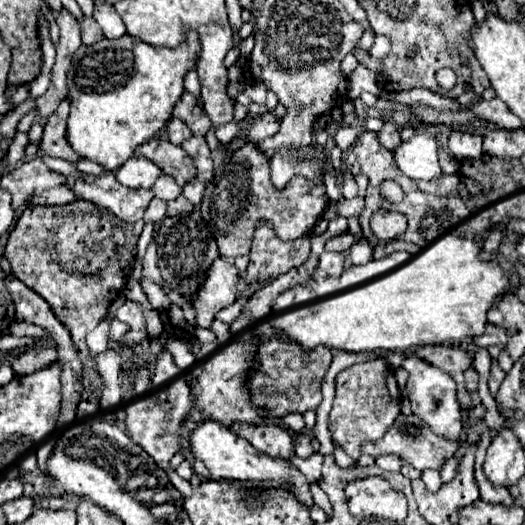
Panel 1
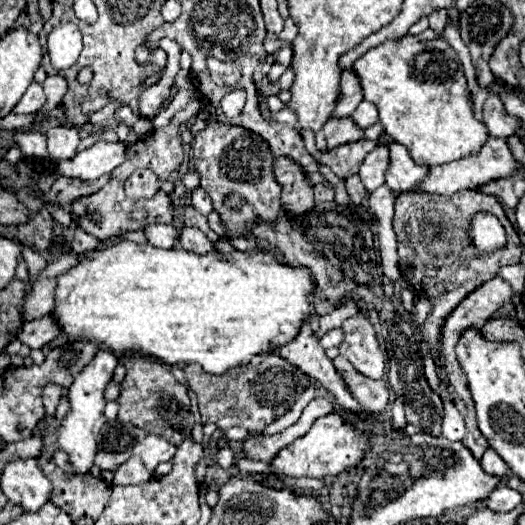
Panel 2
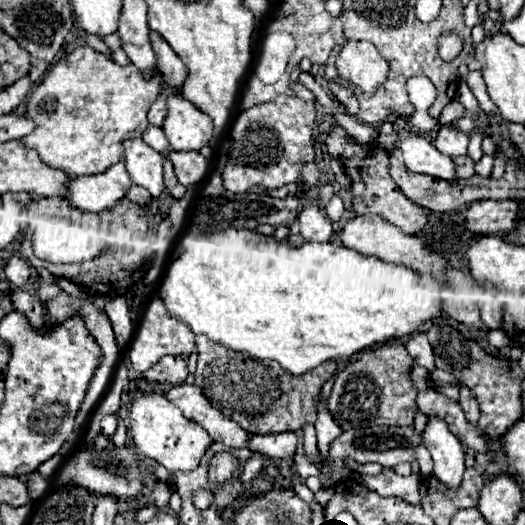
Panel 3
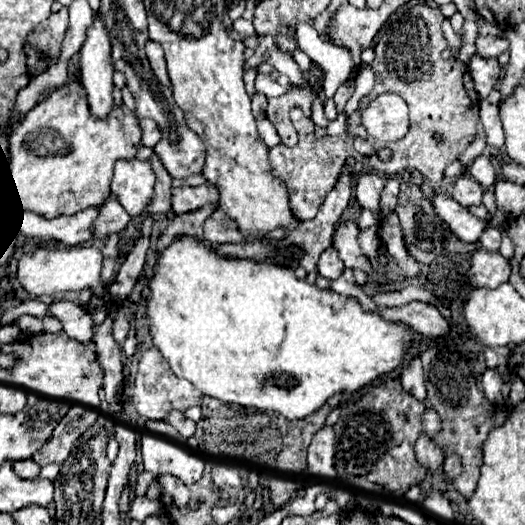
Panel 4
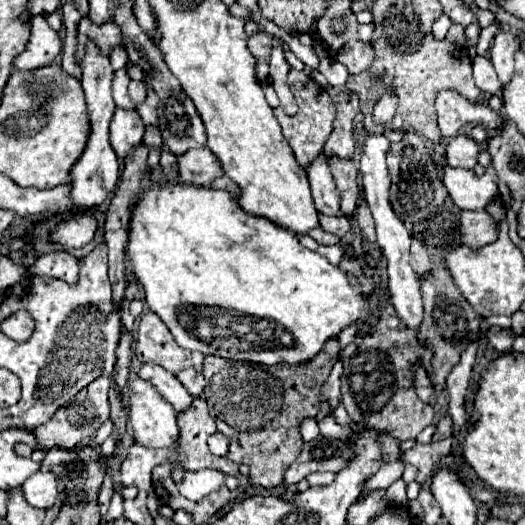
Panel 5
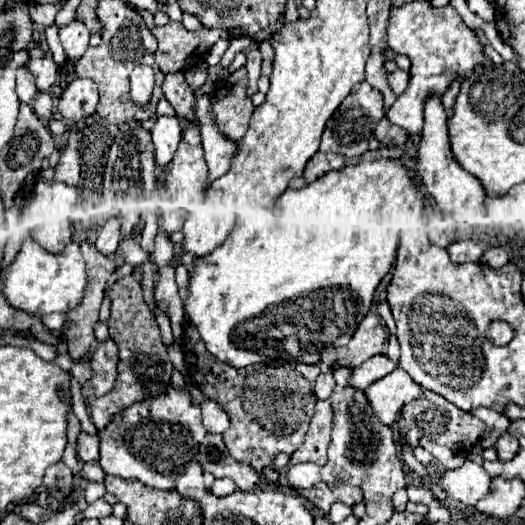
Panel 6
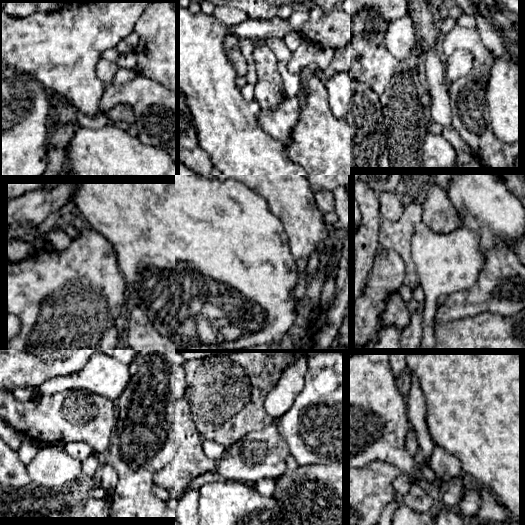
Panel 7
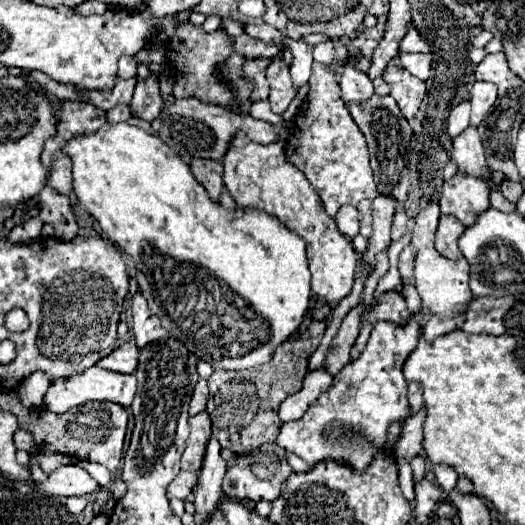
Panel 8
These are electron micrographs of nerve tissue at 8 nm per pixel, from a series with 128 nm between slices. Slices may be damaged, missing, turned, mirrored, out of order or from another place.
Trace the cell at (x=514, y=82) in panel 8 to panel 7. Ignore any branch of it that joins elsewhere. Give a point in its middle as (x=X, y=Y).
(x=469, y=97)

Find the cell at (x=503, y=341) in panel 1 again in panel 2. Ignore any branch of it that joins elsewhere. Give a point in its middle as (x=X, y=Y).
(x=36, y=334)

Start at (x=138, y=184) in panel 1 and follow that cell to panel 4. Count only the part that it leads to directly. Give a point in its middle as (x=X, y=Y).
(x=79, y=230)

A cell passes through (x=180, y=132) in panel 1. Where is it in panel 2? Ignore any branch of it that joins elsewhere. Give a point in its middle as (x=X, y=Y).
(x=364, y=115)

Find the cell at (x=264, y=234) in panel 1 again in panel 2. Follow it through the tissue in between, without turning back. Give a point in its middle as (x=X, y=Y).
(x=229, y=161)

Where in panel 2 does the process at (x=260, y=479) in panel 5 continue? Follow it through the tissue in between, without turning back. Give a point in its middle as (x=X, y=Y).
(x=250, y=396)

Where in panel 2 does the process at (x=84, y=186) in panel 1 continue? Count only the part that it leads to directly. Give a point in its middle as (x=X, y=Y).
(x=493, y=161)

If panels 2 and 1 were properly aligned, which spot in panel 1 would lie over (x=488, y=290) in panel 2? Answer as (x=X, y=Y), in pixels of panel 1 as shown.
(x=42, y=300)

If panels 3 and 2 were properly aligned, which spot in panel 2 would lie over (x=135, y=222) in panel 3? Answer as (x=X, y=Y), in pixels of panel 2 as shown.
(x=397, y=216)

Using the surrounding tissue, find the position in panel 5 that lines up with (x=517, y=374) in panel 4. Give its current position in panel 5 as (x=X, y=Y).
(x=519, y=330)

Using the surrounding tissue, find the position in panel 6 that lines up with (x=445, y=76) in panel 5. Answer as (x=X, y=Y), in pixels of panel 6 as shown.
(x=84, y=76)

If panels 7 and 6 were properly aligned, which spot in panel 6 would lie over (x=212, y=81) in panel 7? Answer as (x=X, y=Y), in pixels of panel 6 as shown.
(x=297, y=93)

